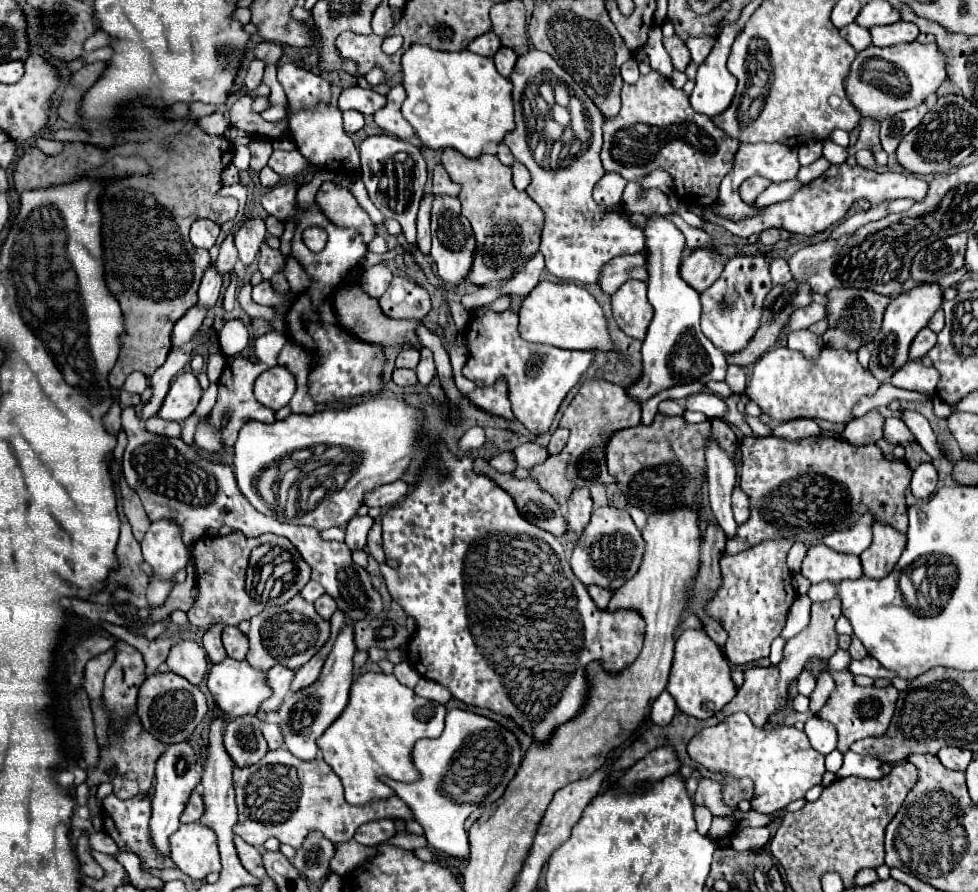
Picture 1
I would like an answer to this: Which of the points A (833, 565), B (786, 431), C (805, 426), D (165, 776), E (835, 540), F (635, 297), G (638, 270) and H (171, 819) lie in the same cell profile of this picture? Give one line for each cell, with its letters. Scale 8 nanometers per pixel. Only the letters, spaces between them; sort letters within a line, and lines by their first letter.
A
B C
D H
E
F
G

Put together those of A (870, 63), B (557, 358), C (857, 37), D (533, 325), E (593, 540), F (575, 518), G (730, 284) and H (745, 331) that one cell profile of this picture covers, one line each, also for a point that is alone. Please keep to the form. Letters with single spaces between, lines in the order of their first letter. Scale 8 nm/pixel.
A
B
C
D
E
F
G H

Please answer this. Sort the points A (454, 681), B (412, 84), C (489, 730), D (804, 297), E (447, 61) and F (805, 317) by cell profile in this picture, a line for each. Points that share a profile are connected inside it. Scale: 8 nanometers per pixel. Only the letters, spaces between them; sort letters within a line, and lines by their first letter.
A
B E
C
D
F

